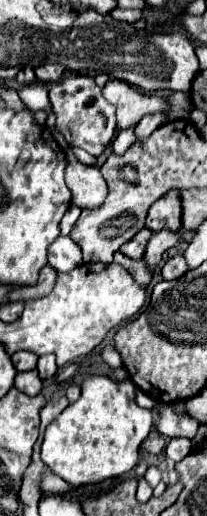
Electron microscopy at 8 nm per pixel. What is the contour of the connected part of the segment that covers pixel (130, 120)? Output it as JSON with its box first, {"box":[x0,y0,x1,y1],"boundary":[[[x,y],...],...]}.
{"box":[104,80,164,130],"boundary":[[[108,80],[104,86],[104,98],[116,106],[118,130],[136,126],[146,114],[164,110],[164,98],[140,94],[124,80]]]}

